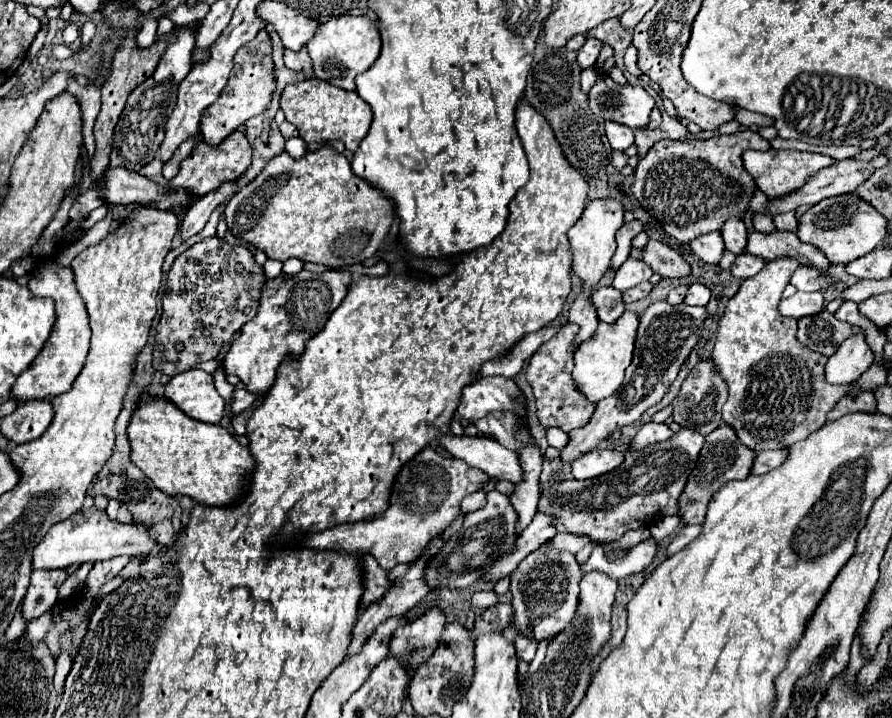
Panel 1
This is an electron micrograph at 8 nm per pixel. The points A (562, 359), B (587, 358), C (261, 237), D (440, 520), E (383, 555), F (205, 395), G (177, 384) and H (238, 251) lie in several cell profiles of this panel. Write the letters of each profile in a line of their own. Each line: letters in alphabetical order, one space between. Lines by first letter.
A
B
C
D E
F G
H

